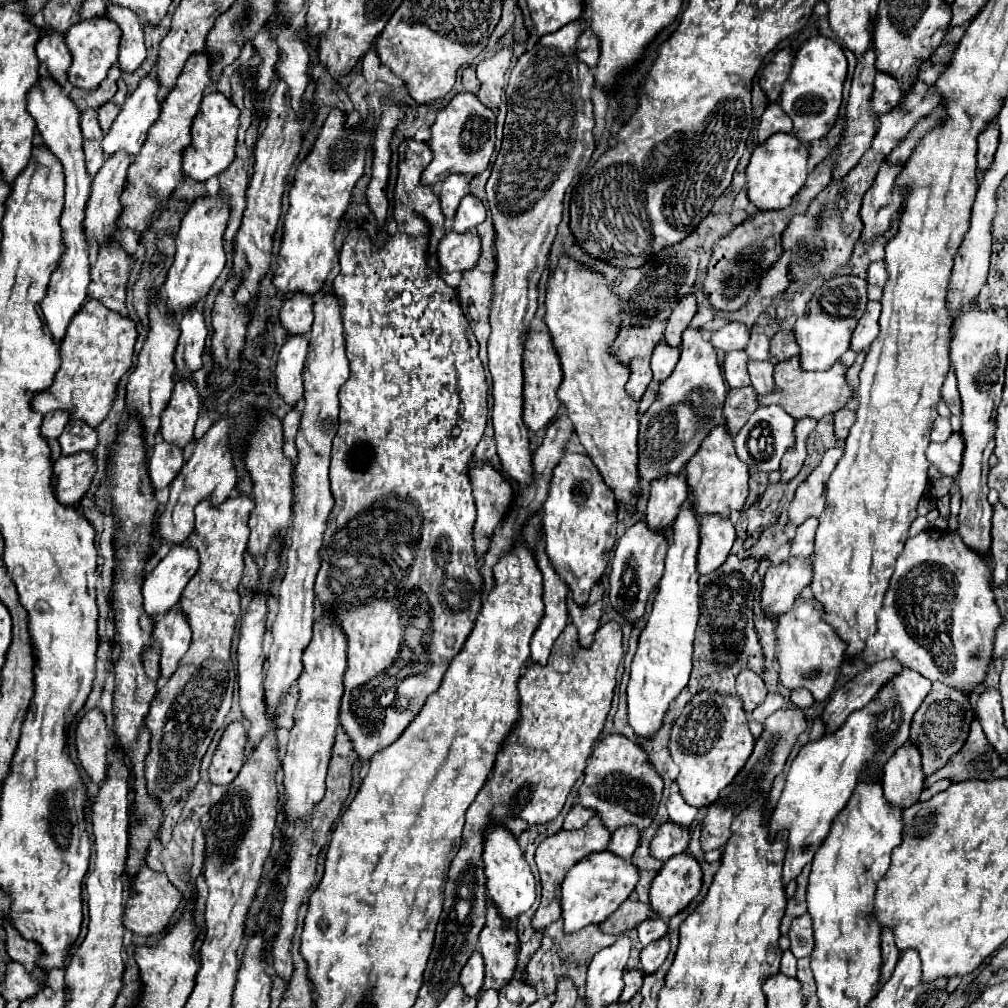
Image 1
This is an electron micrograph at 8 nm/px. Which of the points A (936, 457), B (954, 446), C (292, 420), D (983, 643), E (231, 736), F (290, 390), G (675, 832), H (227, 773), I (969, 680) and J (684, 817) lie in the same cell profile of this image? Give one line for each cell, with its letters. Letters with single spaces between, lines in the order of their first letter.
A B
C
D I
E H
F
G
J

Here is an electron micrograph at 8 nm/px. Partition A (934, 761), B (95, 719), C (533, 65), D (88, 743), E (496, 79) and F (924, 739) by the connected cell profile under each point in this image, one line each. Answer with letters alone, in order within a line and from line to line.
A F
B D
C
E

